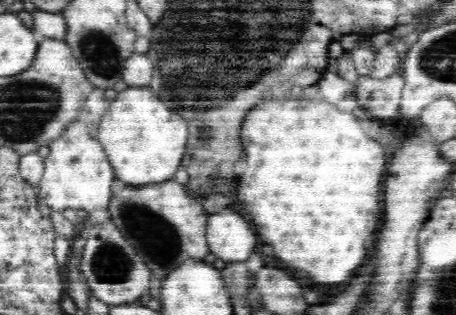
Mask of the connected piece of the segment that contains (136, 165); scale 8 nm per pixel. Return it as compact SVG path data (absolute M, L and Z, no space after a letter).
M129 86L121 91L109 104L98 129L99 141L114 175L118 175L123 183L135 187L171 180L182 165L190 135L187 121L179 121L175 117L177 115L147 87Z

